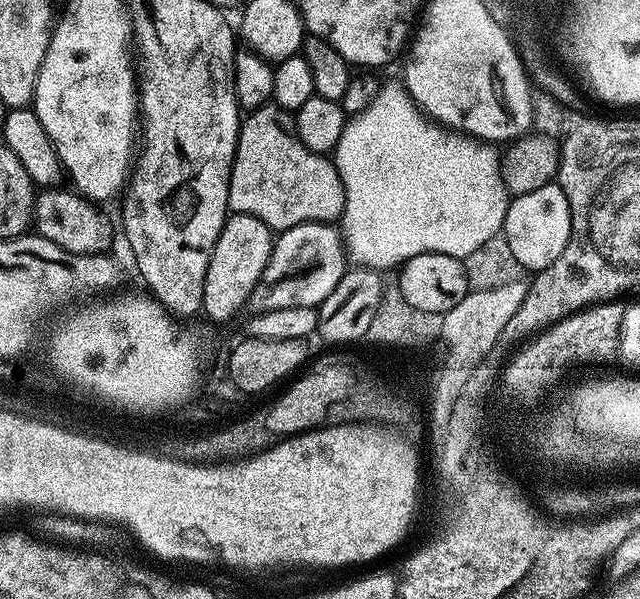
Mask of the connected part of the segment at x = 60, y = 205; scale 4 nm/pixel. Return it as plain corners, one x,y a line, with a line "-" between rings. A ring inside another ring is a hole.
54,185
42,189
34,196
32,227
37,234
43,235
52,245
60,245
68,253
77,255
100,255
109,252
110,242
116,235
116,227
110,224
106,215
101,215
99,208
91,200
82,198
73,190
61,191
61,186

